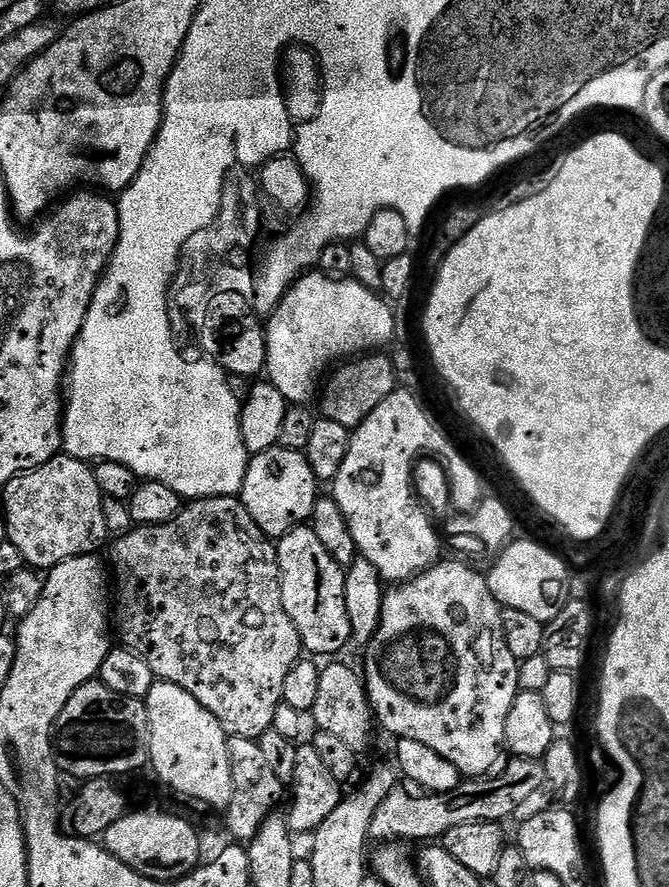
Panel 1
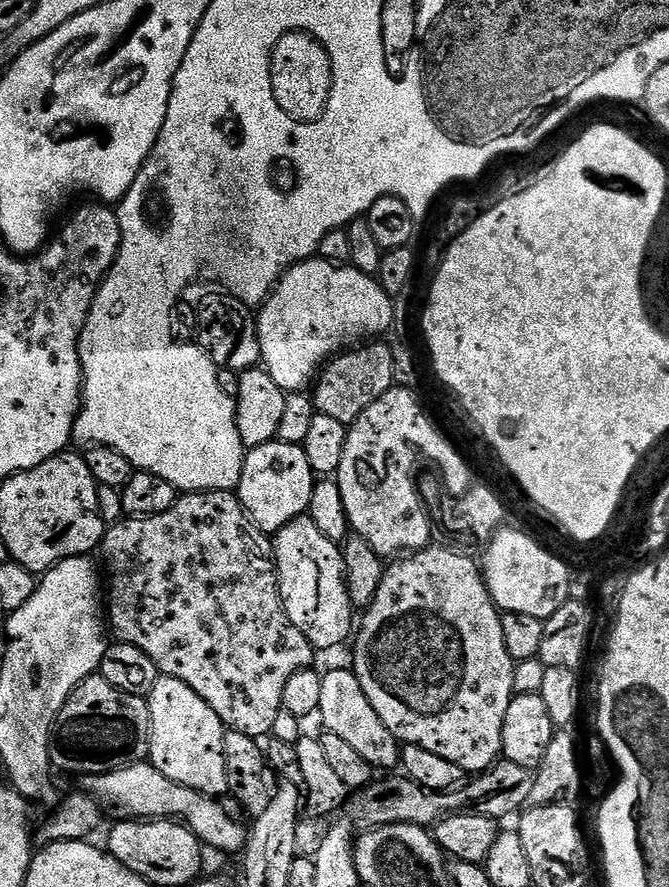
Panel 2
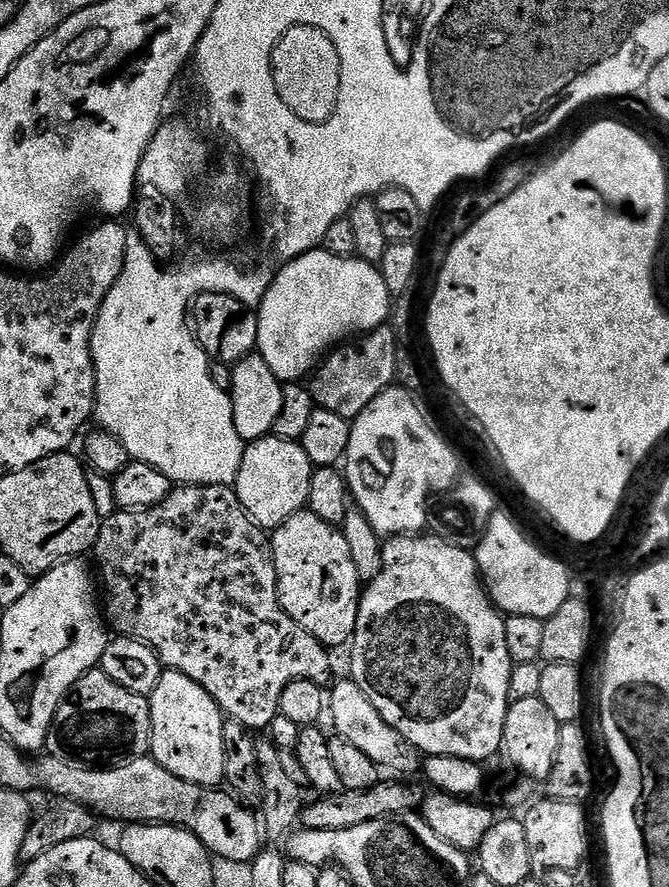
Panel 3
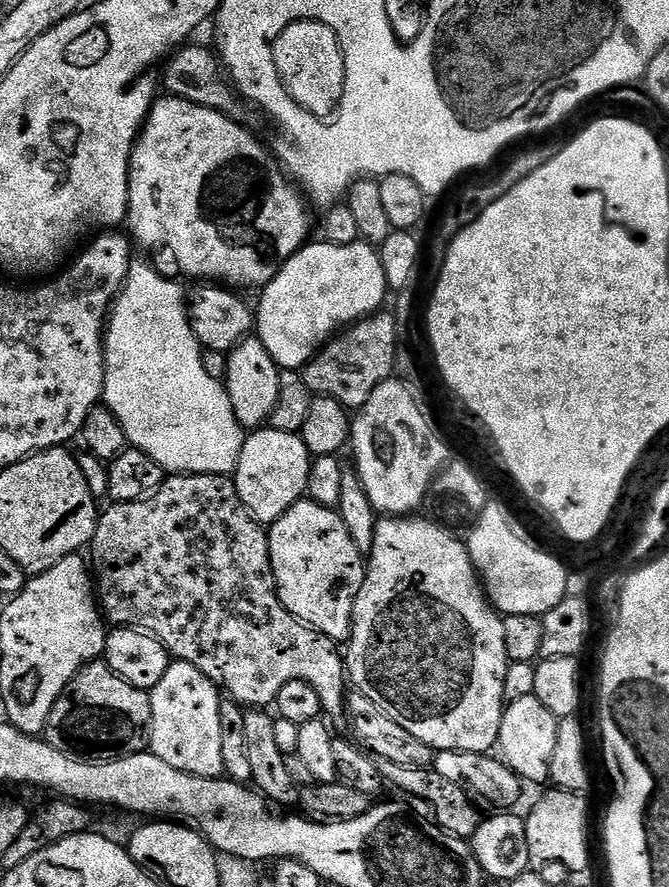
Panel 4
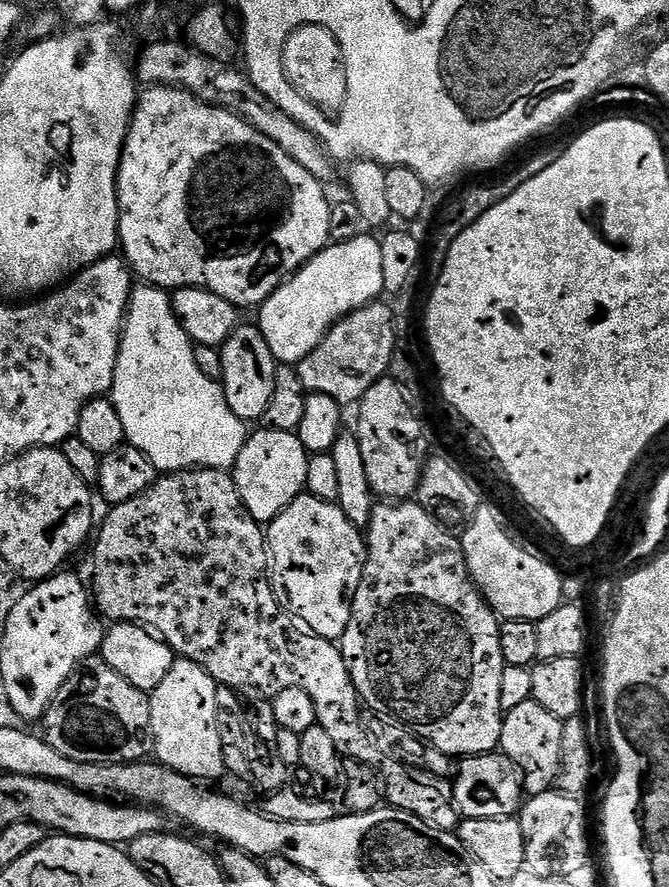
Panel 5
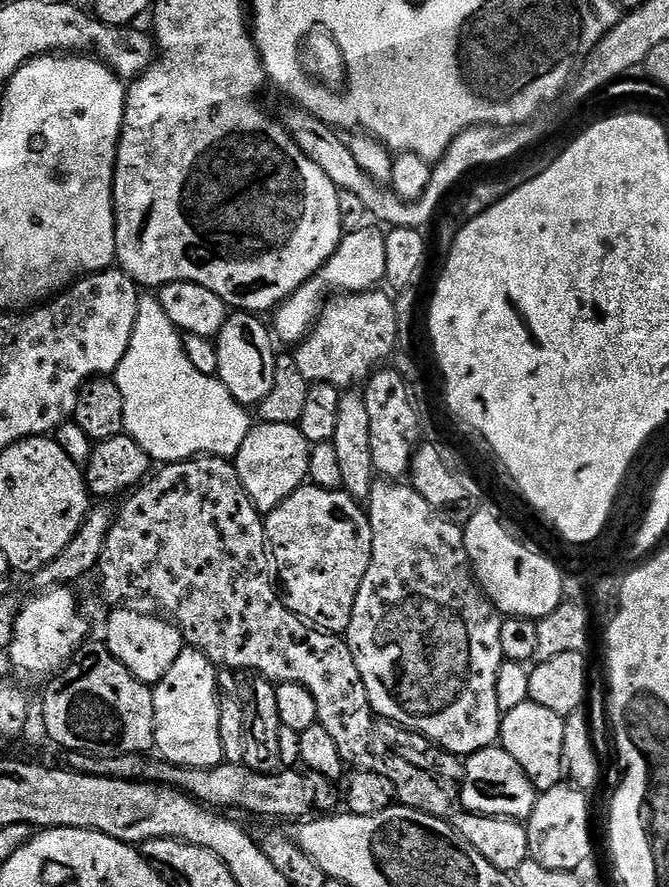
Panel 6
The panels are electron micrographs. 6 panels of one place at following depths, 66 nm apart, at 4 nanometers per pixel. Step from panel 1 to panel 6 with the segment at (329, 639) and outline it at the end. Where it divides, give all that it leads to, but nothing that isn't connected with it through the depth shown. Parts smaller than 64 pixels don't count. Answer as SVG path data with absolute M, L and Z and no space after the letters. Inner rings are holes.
M305 483L303 488L290 494L286 502L267 513L264 535L282 585L284 605L301 620L306 620L323 631L333 634L347 633L354 602L358 598L362 578L366 578L366 570L372 557L372 528L368 525L368 514L361 501L355 500L343 490L319 488L317 484Z

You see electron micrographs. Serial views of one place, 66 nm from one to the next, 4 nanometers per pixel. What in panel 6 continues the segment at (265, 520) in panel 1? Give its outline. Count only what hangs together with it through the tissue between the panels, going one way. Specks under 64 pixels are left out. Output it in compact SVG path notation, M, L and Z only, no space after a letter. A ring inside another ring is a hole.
M260 422L246 434L246 442L242 442L234 463L250 502L254 502L261 514L272 512L282 502L286 502L290 494L304 487L308 480L311 453L308 439L295 424Z

